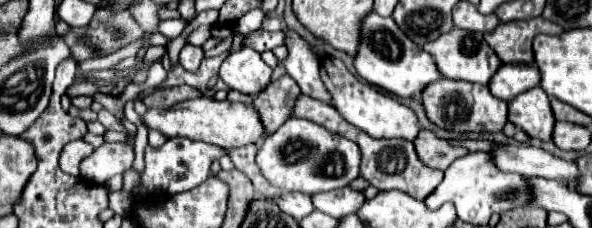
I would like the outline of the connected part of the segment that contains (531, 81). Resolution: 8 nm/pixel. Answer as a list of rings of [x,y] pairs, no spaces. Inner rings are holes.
[[[503,64],[499,72],[491,78],[489,90],[493,96],[509,102],[517,94],[527,92],[539,84],[539,70],[535,64],[521,66],[521,64]]]

